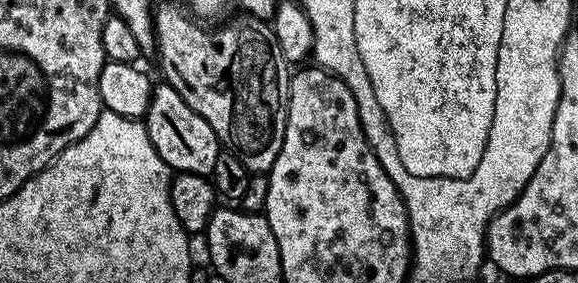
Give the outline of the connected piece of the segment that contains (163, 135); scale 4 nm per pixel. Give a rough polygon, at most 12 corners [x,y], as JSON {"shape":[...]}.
{"shape":[[171,83],[144,122],[171,172],[210,176],[216,133]]}

